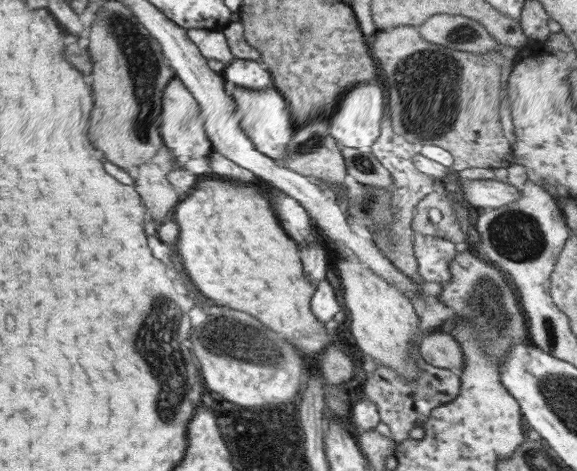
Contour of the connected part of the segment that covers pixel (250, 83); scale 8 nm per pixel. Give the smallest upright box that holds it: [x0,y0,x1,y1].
[220,59,271,90]

